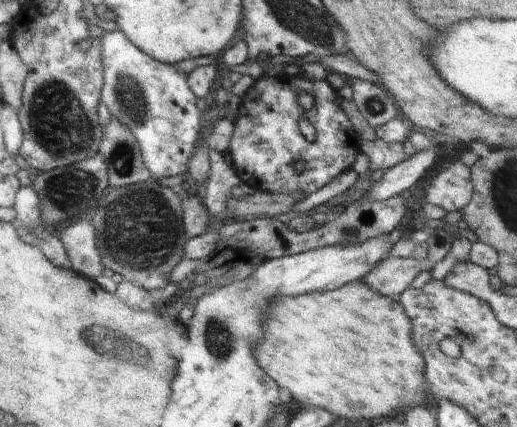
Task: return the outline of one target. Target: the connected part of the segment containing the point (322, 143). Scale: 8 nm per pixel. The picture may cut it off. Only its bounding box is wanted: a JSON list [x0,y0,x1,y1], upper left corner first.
[228,74,361,198]

